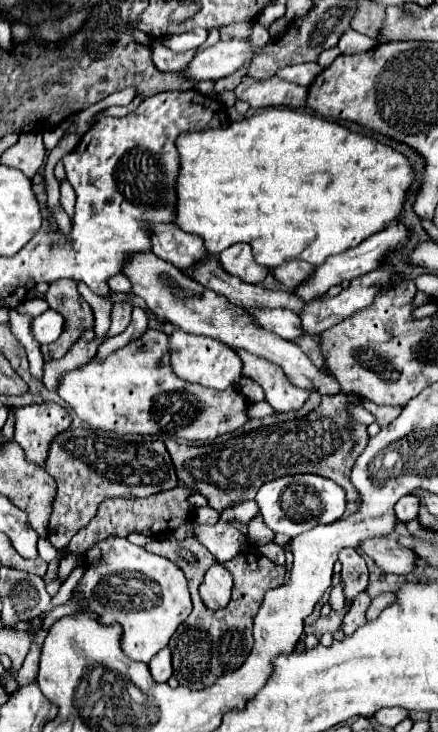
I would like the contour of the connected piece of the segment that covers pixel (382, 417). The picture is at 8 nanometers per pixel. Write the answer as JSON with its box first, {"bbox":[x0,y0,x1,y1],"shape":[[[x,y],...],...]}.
{"bbox":[360,399,400,427],"shape":[[[362,399],[360,401],[360,405],[366,409],[366,411],[370,411],[374,417],[376,417],[376,423],[380,425],[380,427],[388,427],[396,417],[398,417],[398,413],[400,413],[400,409],[398,407],[386,407],[386,405],[376,405],[376,403],[372,403],[372,401],[368,401],[368,399]]]}

